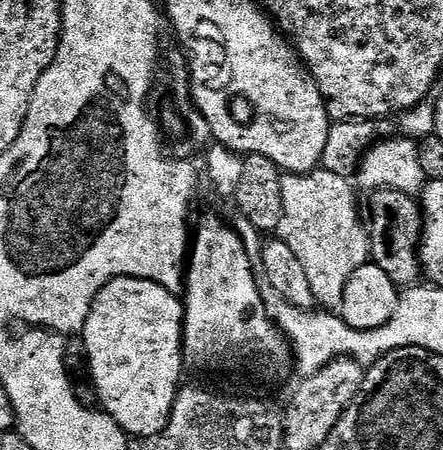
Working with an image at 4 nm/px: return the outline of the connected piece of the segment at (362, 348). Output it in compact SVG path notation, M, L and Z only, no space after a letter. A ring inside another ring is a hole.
M266 282L260 285L260 292L267 314L290 342L293 356L295 354L297 358L297 368L305 378L319 373L341 355L355 355L362 359L375 358L393 350L395 352L403 350L403 342L421 340L421 338L403 338L401 332L411 332L411 330L403 330L403 322L396 322L394 318L380 329L356 330L334 313L293 305Z

